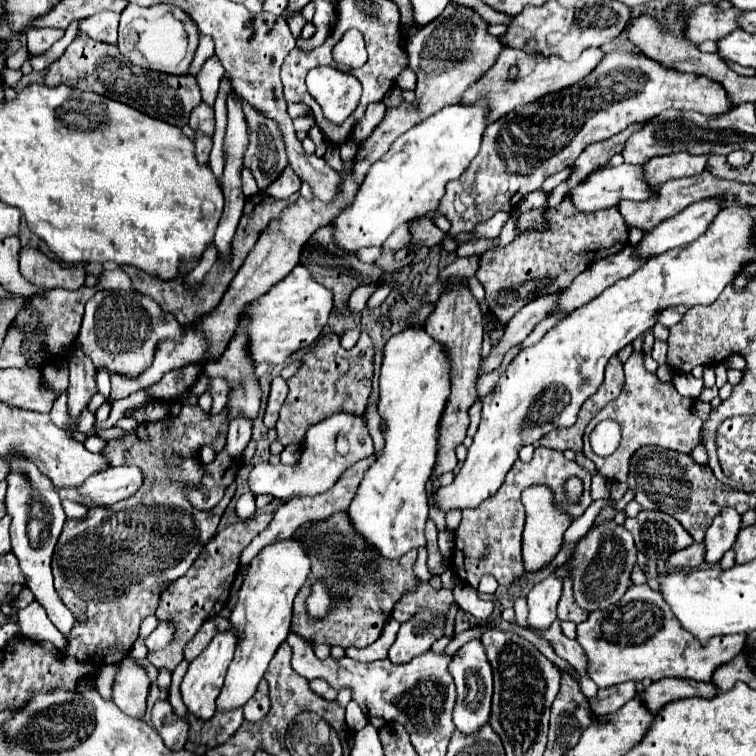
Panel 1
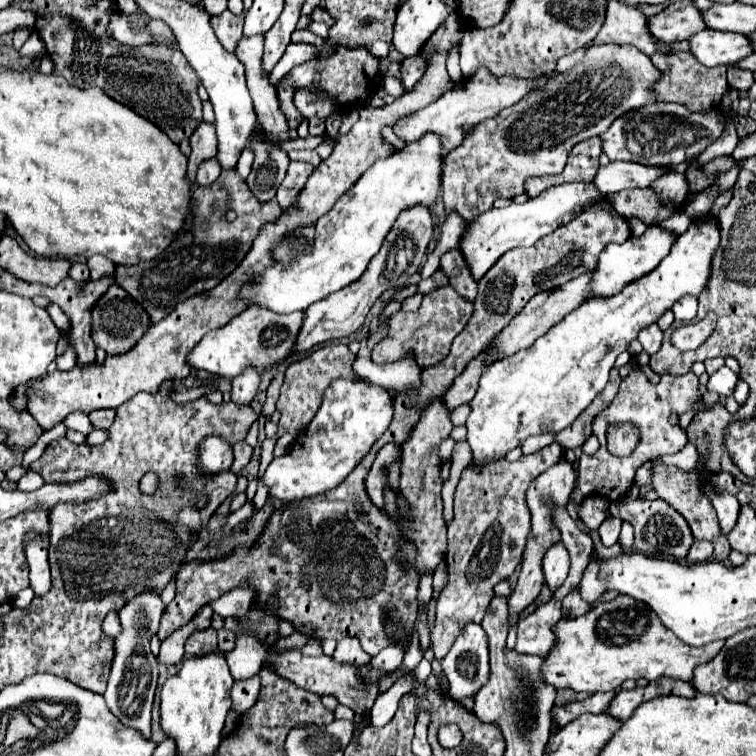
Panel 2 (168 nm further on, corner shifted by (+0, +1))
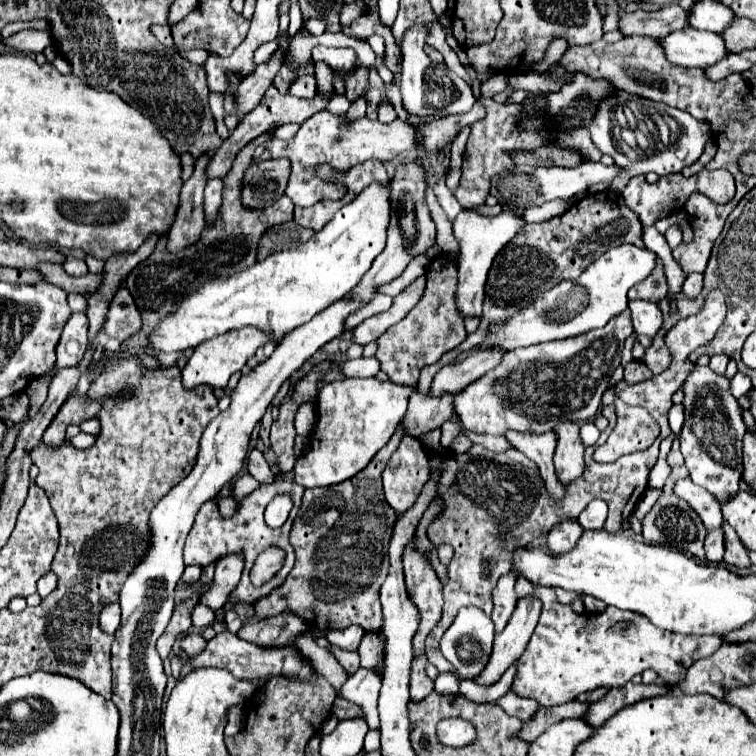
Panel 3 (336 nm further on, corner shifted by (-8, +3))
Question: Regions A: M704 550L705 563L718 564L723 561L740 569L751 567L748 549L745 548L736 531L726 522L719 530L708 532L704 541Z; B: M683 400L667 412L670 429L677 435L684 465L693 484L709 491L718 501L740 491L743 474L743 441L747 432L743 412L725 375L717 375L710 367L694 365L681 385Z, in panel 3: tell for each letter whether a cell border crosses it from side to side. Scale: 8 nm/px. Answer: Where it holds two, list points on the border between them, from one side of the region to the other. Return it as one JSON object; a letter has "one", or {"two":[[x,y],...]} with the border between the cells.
{"A":{"two":[[722,528],[724,534],[723,560]]},"B":{"two":[[682,403],[684,421],[677,435]]}}

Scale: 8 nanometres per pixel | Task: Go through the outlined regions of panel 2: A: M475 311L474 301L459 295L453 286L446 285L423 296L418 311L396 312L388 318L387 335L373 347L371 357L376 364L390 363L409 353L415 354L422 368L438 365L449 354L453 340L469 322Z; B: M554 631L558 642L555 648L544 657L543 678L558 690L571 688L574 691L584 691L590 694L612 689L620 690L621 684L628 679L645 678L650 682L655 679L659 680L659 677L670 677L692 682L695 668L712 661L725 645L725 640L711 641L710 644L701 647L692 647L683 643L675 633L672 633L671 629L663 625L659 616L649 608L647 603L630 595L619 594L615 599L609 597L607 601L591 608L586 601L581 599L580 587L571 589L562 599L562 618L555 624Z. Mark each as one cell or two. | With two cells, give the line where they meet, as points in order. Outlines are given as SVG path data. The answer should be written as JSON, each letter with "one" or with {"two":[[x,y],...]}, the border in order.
{"A":"one","B":{"two":[[591,608],[574,618],[562,618]]}}

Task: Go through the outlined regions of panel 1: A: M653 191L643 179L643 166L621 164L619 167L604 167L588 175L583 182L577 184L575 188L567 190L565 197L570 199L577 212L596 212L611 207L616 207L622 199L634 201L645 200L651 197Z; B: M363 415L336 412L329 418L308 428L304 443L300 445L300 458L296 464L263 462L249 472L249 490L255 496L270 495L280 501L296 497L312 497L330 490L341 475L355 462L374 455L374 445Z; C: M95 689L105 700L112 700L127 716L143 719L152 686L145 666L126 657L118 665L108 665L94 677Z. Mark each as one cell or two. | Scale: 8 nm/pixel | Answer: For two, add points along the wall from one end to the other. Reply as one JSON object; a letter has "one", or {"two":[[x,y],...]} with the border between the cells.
{"A":"one","B":"one","C":{"two":[[118,665],[111,685],[112,699]]}}

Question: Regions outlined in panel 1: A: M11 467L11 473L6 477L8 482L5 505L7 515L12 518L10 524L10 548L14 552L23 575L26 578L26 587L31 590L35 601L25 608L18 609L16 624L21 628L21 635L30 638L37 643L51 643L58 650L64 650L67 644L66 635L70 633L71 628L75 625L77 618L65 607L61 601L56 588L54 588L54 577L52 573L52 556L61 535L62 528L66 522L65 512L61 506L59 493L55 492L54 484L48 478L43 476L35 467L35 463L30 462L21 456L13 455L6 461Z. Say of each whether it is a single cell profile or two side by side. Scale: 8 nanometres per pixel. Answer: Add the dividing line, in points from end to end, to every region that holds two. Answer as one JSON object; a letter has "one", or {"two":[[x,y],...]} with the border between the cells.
{"A":{"two":[[35,601],[44,609],[54,627],[65,637]]}}

